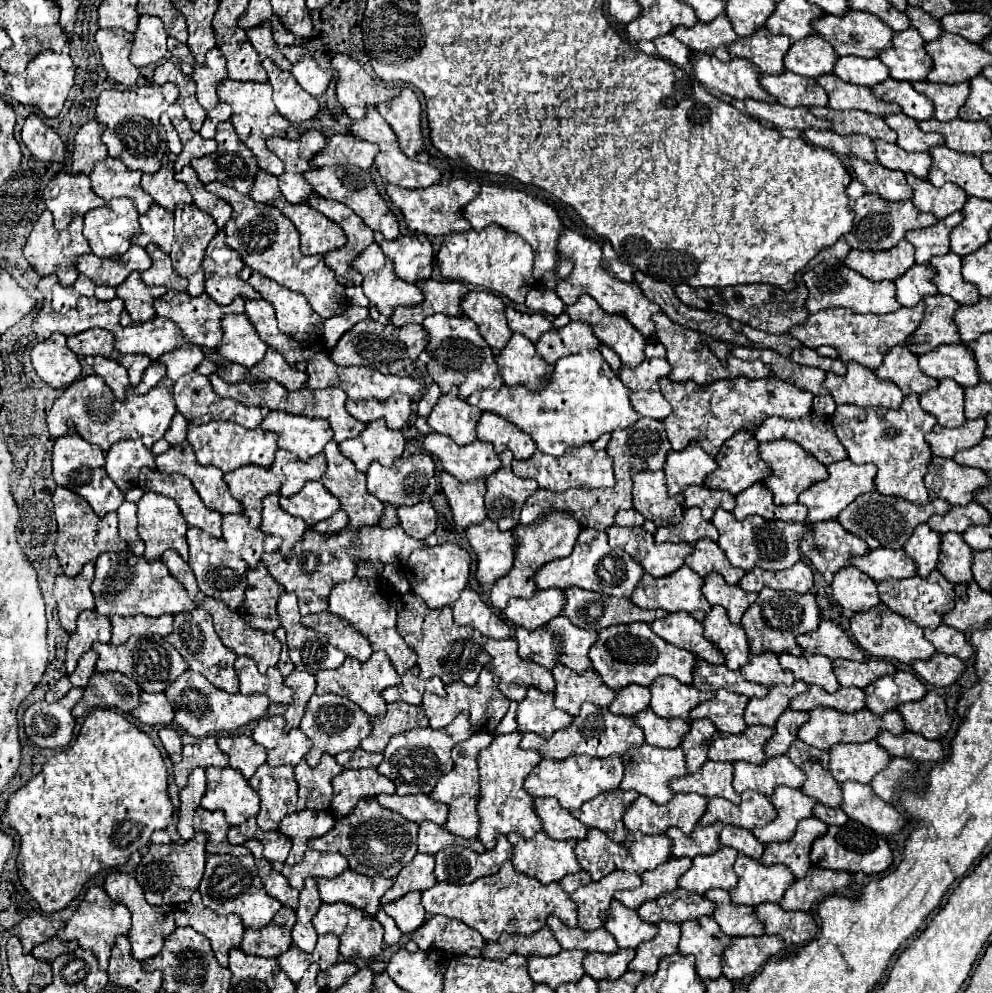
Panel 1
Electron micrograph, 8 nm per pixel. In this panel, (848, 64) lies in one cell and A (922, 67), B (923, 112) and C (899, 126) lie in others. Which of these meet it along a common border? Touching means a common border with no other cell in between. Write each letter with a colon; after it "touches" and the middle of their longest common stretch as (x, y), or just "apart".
A: touches (885, 65)
B: touches (880, 82)
C: apart

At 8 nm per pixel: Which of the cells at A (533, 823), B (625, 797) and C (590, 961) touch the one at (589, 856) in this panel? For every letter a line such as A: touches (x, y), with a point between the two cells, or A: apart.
A: apart
B: touches (605, 833)
C: apart

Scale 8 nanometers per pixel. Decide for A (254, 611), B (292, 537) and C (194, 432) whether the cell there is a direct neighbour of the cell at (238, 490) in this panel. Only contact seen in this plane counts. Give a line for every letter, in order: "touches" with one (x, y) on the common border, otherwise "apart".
A: apart
B: touches (262, 505)
C: touches (248, 463)

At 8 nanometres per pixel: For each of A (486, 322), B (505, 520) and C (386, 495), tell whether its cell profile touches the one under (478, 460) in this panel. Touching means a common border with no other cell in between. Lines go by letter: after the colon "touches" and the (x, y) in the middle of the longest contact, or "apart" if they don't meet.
A: apart
B: touches (497, 468)
C: touches (427, 453)

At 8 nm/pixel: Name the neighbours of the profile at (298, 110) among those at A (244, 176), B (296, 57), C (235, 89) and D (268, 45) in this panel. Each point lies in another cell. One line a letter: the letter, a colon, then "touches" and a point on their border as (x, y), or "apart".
A: apart
B: touches (301, 85)
C: touches (275, 106)
D: touches (275, 63)

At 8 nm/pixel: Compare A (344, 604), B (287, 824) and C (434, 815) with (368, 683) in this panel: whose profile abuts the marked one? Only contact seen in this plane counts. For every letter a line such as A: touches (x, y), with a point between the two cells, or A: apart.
A: touches (390, 661)
B: apart
C: apart

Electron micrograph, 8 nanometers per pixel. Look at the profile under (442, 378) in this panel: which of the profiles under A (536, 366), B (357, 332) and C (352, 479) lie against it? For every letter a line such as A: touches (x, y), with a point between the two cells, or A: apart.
A: touches (498, 368)
B: touches (428, 335)
C: apart

